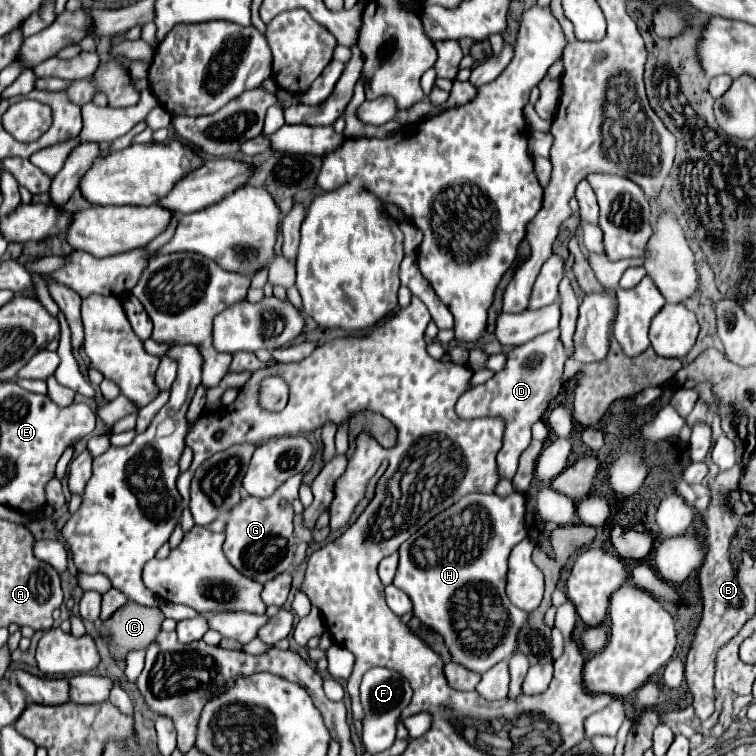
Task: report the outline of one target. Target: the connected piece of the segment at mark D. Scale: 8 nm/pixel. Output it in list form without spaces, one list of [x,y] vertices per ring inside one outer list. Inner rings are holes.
[[[549,330],[543,336],[535,336],[533,340],[509,350],[505,368],[501,372],[497,372],[485,384],[471,388],[459,398],[457,414],[461,418],[491,416],[505,420],[505,440],[501,452],[497,454],[501,478],[513,478],[513,474],[517,472],[519,456],[531,442],[531,424],[541,420],[543,412],[547,410],[547,404],[561,388],[565,360],[567,356],[559,340],[559,330]]]

